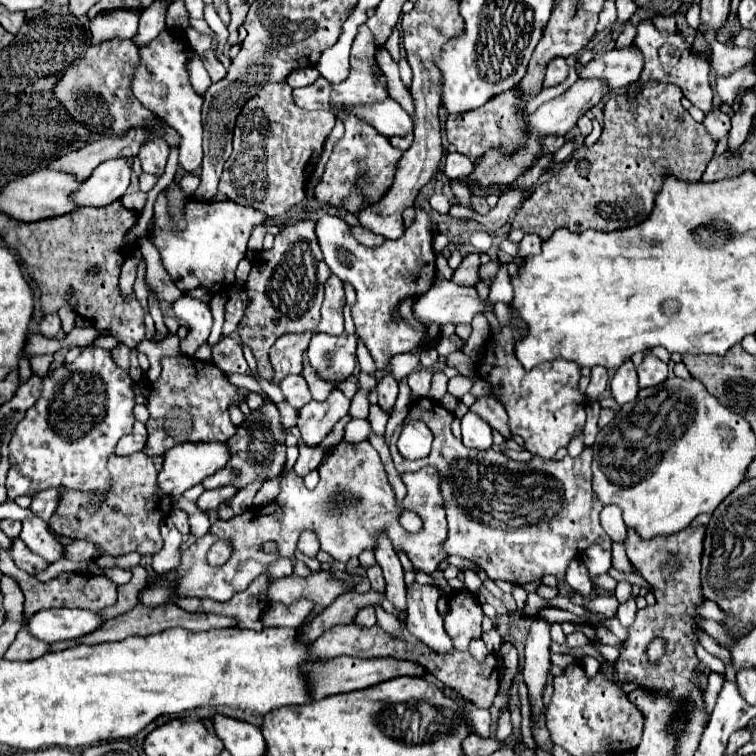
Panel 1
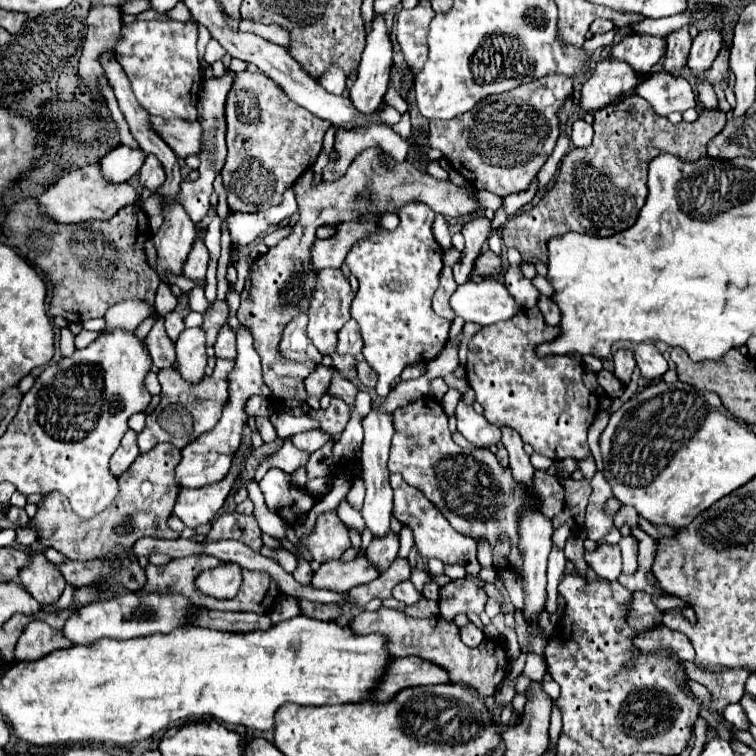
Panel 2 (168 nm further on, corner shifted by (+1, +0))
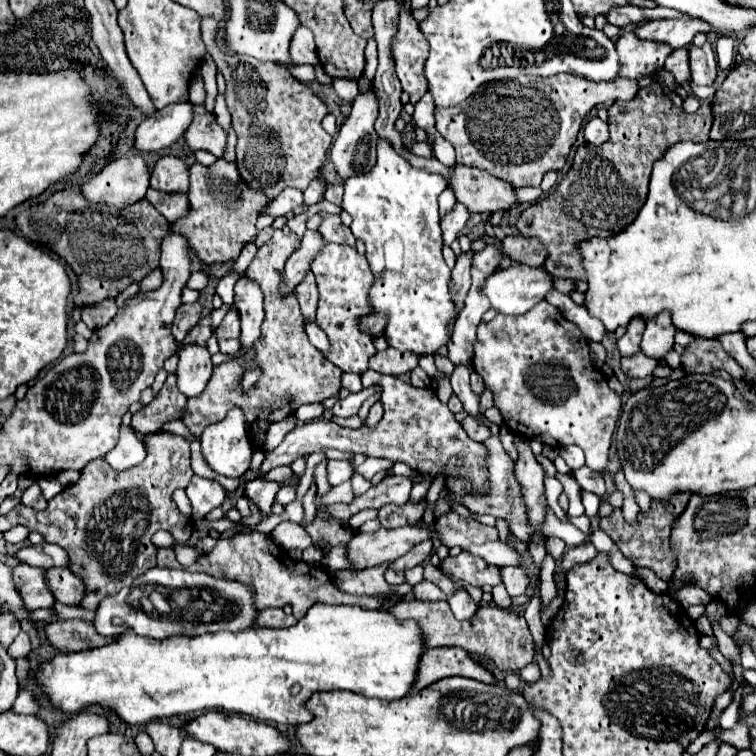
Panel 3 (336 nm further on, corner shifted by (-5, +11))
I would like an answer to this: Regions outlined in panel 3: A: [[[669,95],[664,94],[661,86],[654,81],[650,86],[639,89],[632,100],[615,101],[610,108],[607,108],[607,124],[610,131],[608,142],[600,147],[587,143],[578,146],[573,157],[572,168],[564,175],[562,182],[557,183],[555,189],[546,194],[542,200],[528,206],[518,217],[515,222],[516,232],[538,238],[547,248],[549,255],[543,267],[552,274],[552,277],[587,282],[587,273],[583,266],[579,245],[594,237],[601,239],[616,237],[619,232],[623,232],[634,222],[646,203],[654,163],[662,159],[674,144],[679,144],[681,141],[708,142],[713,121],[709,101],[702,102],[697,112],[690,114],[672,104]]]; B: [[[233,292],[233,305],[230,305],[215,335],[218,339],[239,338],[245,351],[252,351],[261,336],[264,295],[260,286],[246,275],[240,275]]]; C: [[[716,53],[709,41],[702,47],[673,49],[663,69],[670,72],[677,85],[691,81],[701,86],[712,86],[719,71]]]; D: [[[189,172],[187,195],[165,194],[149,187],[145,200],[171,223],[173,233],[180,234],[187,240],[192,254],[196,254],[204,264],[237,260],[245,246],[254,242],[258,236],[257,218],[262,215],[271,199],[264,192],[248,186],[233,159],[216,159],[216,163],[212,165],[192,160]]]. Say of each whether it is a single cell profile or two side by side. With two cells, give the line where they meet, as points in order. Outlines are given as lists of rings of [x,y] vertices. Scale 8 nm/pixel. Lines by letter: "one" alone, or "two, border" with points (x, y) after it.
A: one
B: two, border (233, 304), (240, 319), (239, 337)
C: two, border (690, 48), (687, 51), (687, 60), (691, 80)
D: two, border (187, 195), (187, 211), (183, 216), (171, 223)

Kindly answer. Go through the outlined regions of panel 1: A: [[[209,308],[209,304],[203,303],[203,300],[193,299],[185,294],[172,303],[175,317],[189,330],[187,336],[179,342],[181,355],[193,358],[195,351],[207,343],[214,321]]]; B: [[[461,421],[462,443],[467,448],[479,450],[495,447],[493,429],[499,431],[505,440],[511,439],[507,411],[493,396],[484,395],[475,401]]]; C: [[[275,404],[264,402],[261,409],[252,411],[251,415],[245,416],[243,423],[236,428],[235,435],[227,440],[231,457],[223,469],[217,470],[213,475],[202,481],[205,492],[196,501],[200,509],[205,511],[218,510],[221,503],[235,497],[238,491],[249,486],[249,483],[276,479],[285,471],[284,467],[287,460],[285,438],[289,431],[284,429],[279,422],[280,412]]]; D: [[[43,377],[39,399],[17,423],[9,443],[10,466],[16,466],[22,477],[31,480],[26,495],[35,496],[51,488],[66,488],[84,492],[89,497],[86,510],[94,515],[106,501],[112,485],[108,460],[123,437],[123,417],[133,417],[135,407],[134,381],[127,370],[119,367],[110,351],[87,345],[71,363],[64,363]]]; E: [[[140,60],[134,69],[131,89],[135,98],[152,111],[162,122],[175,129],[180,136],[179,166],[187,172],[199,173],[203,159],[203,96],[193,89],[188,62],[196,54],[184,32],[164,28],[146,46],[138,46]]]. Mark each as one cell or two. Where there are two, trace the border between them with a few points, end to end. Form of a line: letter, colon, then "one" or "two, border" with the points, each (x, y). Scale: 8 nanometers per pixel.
A: one
B: two, border (470, 410), (476, 412), (492, 429)
C: two, border (205, 490), (218, 488), (229, 483), (239, 490)
D: one
E: one

